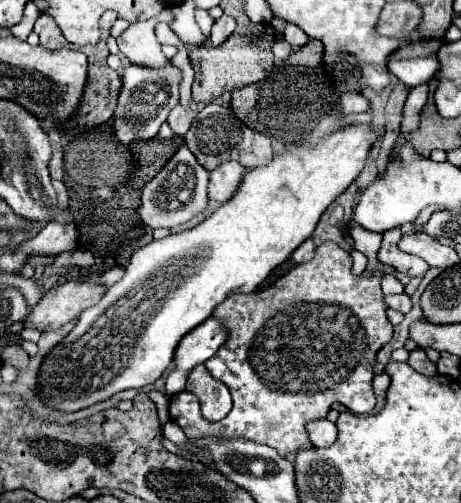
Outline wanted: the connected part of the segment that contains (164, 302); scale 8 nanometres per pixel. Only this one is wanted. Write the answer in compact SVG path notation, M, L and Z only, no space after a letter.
M348 126L322 138L314 148L304 148L304 144L288 146L288 150L274 156L270 164L246 172L236 198L232 196L228 204L222 204L202 224L162 240L152 240L134 252L124 278L110 286L96 306L80 314L76 328L44 360L38 392L46 404L62 412L76 412L122 390L154 384L170 366L174 350L188 330L202 324L214 306L224 302L230 292L254 292L276 266L290 258L290 254L312 236L322 212L362 172L374 140L376 130L372 126Z

